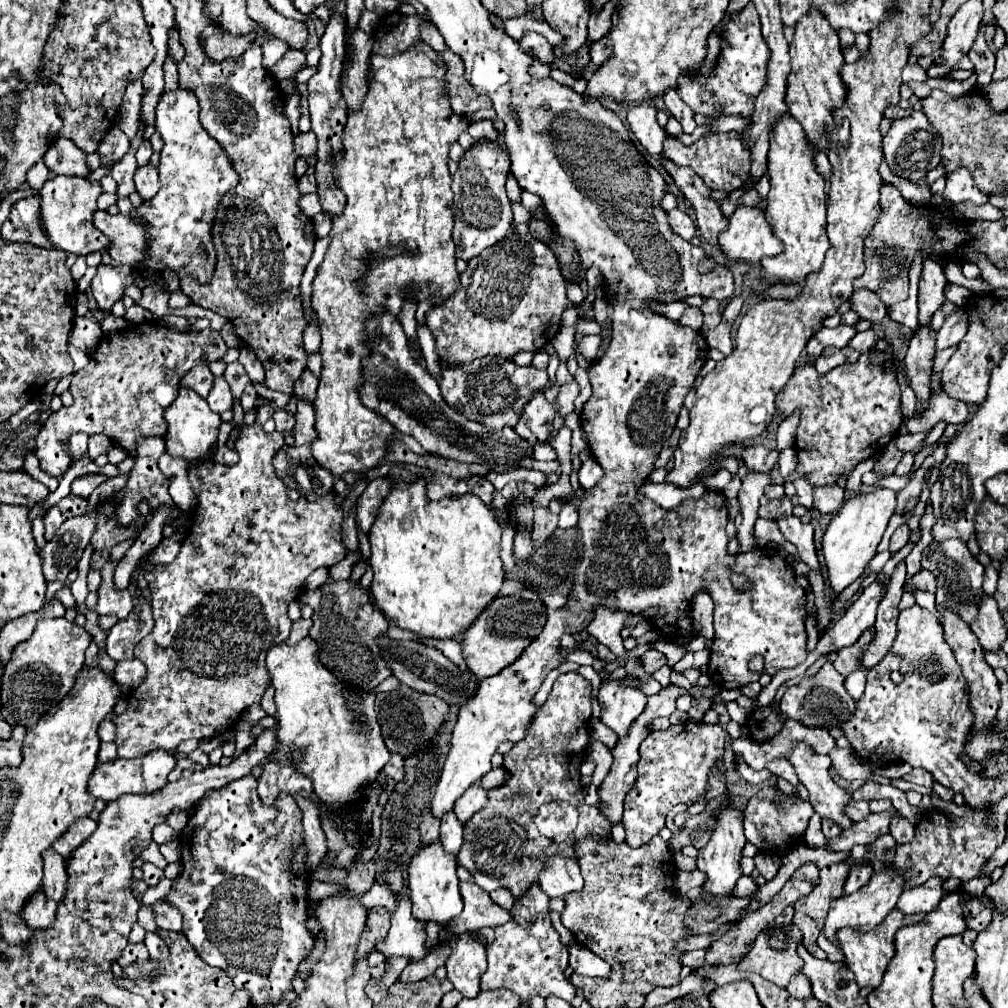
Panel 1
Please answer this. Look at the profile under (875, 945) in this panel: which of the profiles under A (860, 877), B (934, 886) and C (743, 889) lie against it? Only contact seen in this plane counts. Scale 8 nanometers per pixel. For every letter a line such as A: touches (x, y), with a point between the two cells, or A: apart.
A: apart
B: touches (908, 913)
C: apart

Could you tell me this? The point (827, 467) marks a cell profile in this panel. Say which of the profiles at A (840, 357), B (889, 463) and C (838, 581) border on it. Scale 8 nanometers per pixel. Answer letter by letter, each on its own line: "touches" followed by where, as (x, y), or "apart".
A: touches (836, 367)
B: touches (886, 445)
C: apart

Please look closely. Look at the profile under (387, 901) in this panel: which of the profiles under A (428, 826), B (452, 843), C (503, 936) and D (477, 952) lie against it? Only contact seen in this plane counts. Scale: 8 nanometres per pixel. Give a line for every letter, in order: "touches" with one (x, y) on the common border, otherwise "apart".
A: apart
B: apart
C: apart
D: apart

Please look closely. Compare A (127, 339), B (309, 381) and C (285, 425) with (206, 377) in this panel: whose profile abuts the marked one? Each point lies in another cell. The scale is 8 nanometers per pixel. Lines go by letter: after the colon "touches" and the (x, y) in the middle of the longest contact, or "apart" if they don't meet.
A: touches (191, 369)
B: apart
C: apart

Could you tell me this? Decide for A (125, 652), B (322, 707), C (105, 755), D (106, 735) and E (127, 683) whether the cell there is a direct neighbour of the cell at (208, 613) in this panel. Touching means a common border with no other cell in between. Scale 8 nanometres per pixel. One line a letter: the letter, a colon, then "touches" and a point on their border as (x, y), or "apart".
A: touches (147, 634)
B: touches (265, 662)
C: touches (116, 748)
D: touches (115, 729)
E: touches (143, 678)

